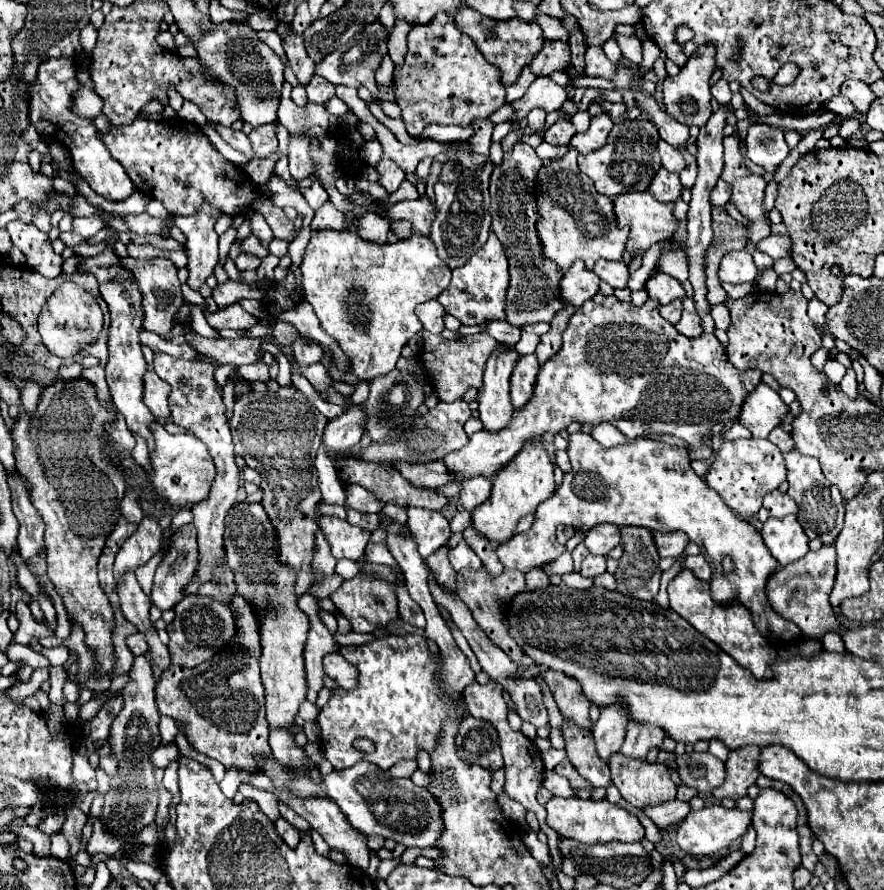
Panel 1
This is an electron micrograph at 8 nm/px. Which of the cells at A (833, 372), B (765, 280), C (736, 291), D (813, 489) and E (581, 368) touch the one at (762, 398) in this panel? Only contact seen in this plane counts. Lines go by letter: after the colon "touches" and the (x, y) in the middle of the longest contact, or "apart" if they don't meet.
A: apart
B: apart
C: apart
D: apart
E: touches (744, 398)

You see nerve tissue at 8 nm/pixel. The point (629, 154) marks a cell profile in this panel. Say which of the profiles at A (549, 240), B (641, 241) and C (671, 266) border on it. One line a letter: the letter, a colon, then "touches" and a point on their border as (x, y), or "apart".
A: touches (591, 179)
B: touches (630, 191)
C: apart

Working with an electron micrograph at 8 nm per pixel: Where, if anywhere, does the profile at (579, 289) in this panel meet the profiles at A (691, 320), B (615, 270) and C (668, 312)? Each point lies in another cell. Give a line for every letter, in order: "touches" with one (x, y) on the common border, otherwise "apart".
A: apart
B: touches (596, 275)
C: apart

